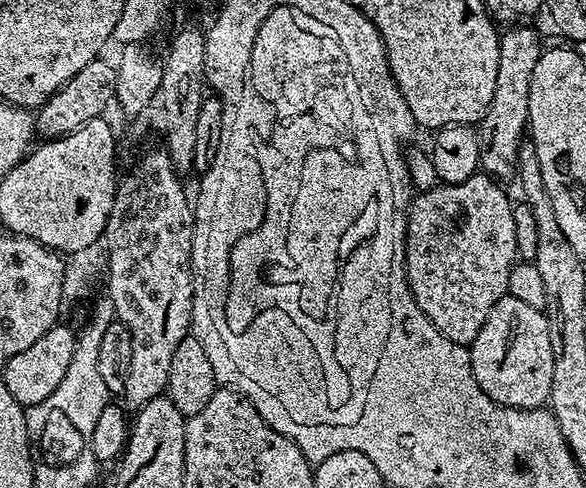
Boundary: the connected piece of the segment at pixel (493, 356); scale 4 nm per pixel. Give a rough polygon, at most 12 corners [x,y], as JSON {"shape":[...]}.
{"shape":[[509,295],[468,348],[484,395],[549,402],[554,356],[543,310]]}

